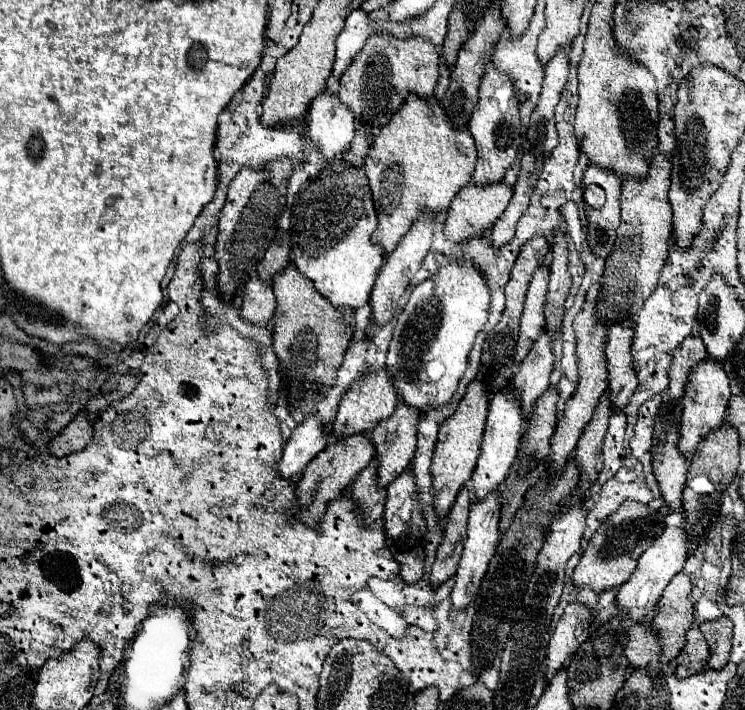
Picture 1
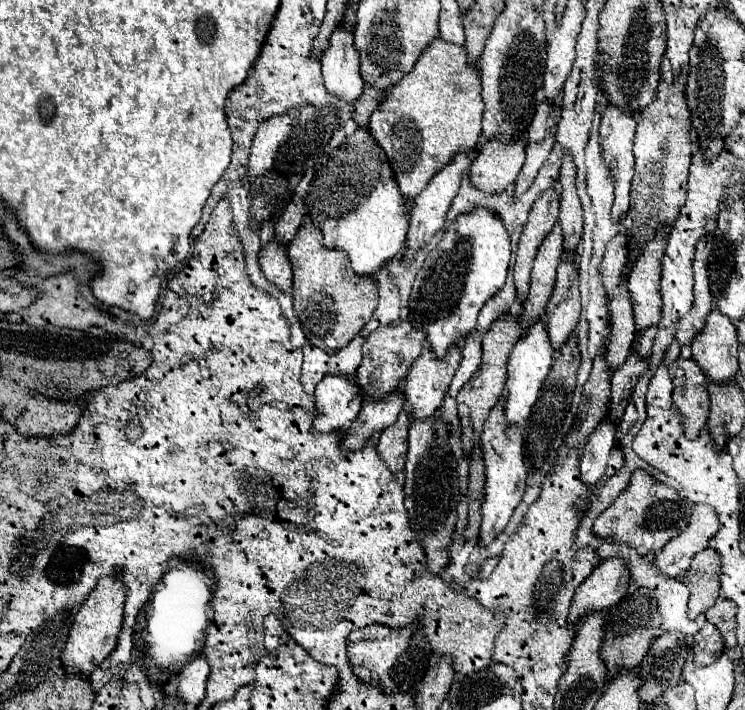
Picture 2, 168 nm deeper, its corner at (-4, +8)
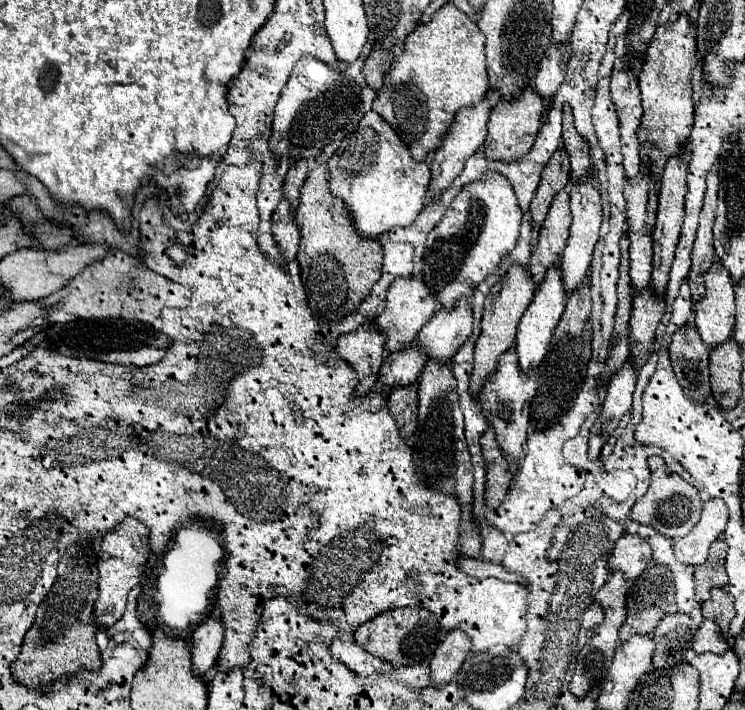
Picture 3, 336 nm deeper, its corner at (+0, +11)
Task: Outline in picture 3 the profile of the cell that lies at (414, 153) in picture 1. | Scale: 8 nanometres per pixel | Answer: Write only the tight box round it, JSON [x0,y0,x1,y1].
[373,1,489,161]

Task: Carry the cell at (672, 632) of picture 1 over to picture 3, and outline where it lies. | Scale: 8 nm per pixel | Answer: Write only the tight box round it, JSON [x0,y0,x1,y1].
[695,539,729,601]

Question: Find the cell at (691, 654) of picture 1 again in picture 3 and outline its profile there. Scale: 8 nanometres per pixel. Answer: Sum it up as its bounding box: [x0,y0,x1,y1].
[693,619,727,655]

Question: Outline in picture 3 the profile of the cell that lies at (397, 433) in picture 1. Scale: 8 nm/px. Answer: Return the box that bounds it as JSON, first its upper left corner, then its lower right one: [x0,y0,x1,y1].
[417,297,473,361]

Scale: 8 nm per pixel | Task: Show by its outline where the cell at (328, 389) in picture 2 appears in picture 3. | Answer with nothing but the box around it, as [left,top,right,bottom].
[337,321,385,395]

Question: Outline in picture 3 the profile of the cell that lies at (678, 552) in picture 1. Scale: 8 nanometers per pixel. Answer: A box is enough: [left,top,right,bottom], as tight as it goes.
[675,499,727,565]

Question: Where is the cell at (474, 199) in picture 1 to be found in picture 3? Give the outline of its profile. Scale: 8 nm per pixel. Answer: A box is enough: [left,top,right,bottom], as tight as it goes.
[483,85,545,161]

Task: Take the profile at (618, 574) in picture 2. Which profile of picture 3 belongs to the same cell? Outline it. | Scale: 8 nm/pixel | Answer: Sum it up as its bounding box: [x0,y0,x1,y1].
[609,533,651,579]

